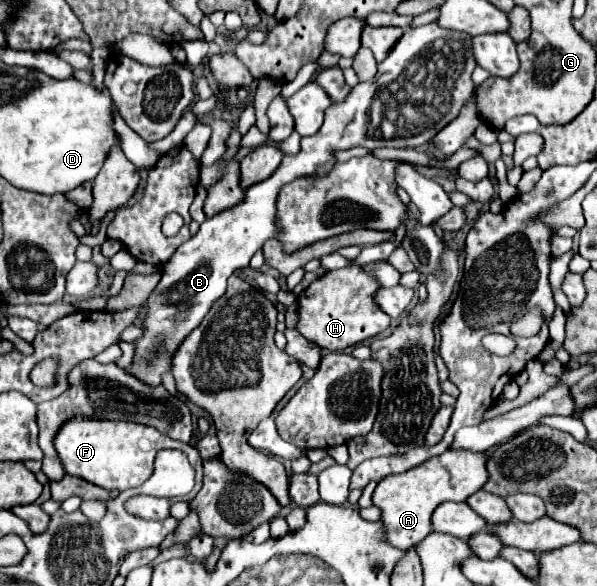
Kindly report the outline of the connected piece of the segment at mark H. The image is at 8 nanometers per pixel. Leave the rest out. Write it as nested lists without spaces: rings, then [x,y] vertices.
[[[358,265],[328,271],[300,295],[300,321],[296,329],[306,339],[314,341],[316,345],[328,351],[342,351],[360,341],[376,337],[390,325],[390,317],[384,315],[384,311],[380,311],[380,307],[376,307],[372,299],[376,291],[378,283],[368,277]]]

